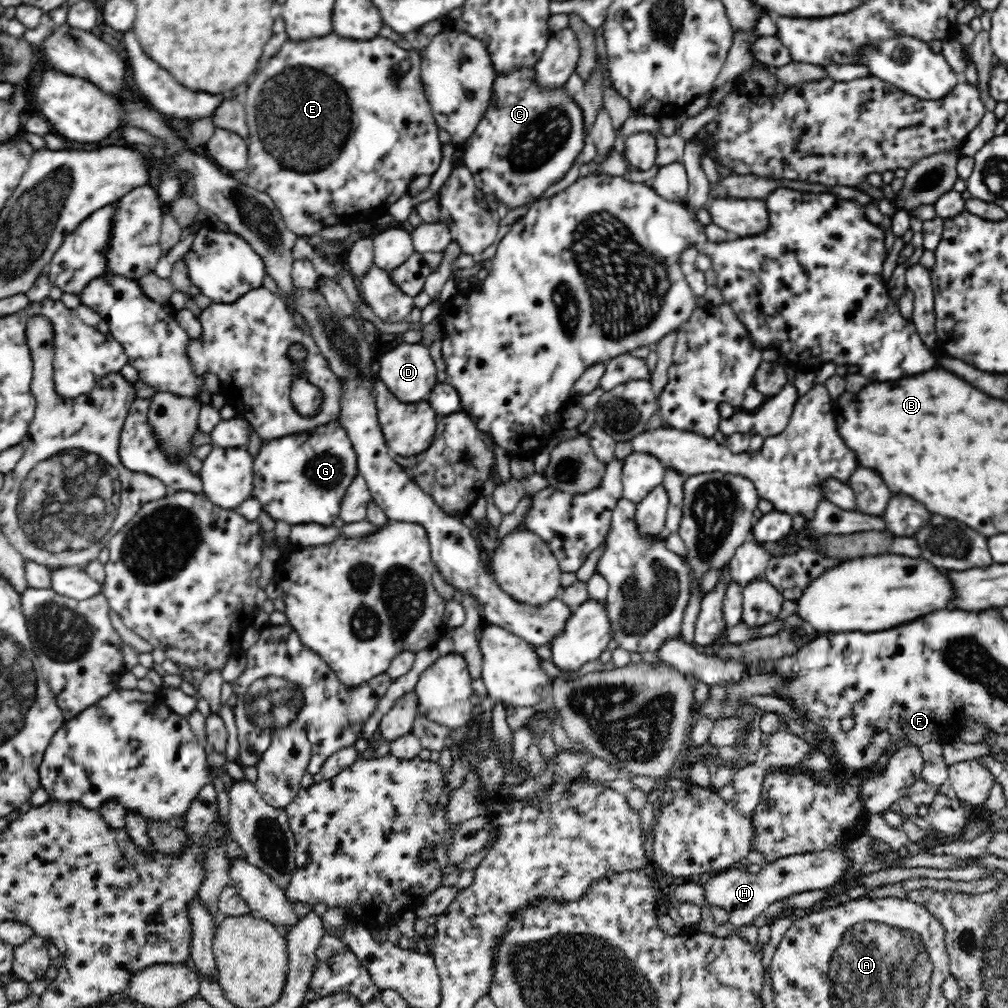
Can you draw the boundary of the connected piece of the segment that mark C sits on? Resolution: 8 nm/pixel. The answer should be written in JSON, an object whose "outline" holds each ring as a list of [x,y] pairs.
{"outline":[[[518,69],[507,75],[496,74],[495,103],[489,104],[474,132],[461,146],[464,151],[465,168],[473,175],[475,186],[484,195],[495,195],[496,203],[503,203],[508,211],[530,207],[540,200],[548,187],[562,180],[580,154],[586,135],[584,135],[584,117],[576,100],[564,95],[564,89],[551,91],[534,85],[534,69]]]}

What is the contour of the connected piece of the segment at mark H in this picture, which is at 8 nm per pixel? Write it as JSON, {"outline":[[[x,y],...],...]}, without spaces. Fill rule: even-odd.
{"outline":[[[830,848],[820,852],[792,855],[775,860],[764,866],[758,873],[735,867],[713,874],[713,877],[703,885],[703,889],[707,902],[711,906],[722,906],[724,910],[728,911],[729,922],[732,925],[735,927],[746,926],[763,914],[769,904],[780,900],[780,898],[839,886],[847,879],[846,868],[850,868],[850,864],[846,862],[844,856],[846,856],[845,849],[832,851]]]}

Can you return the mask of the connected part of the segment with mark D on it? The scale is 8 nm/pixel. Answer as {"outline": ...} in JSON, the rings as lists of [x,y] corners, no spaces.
{"outline":[[[404,342],[379,356],[376,379],[380,380],[380,384],[388,388],[388,391],[394,394],[398,400],[405,403],[426,401],[431,388],[437,384],[436,366],[426,345],[423,345],[422,342]]]}

